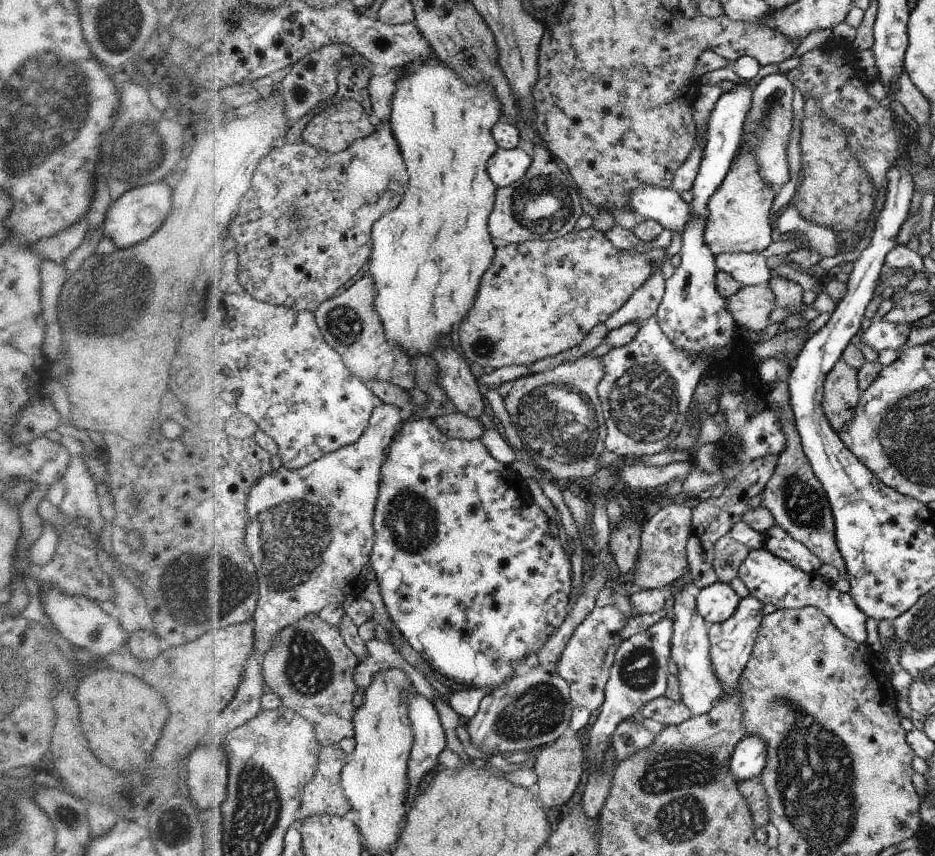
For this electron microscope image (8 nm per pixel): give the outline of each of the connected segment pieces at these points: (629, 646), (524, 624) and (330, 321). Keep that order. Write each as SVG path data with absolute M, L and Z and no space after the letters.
M670 614L658 620L651 628L624 639L618 648L609 680L605 687L605 700L594 715L593 721L585 731L587 769L602 770L606 750L611 745L612 734L622 720L639 715L644 704L665 695L667 678L670 675L668 662L673 634L673 620Z
M420 418L403 425L400 434L394 438L394 443L390 446L382 472L381 498L375 518L377 546L374 548L373 566L379 579L381 595L397 629L436 671L455 680L458 685L472 686L472 689L506 685L506 682L515 676L514 664L530 652L538 653L538 650L543 649L544 642L557 633L566 619L572 566L558 537L550 534L546 514L540 506L536 506L536 502L532 502L532 496L519 474L495 460L480 439L468 441L450 438L440 431L432 418Z
M368 273L348 288L344 294L333 297L317 311L318 324L325 338L342 354L350 370L366 383L374 380L392 382L405 391L418 388L413 356L400 344L394 344L388 337L386 324L377 310L378 282Z

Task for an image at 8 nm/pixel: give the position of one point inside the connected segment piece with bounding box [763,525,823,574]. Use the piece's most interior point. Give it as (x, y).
(779, 542)

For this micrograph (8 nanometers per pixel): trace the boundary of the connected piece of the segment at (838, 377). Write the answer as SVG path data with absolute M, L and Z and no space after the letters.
M841 359L825 382L824 410L834 431L840 433L852 422L860 404L860 375Z

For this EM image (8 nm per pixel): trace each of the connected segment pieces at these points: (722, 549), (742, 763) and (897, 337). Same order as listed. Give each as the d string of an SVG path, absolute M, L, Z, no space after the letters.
M722 536L714 546L713 570L719 582L731 584L738 577L740 564L746 559L750 550L730 537Z
M745 736L730 762L730 772L740 783L759 777L768 765L768 747L762 738Z
M876 320L870 324L870 327L864 333L860 333L856 340L860 350L864 346L870 346L877 353L886 349L896 351L908 340L911 325L893 324L892 322L884 322L884 320Z

